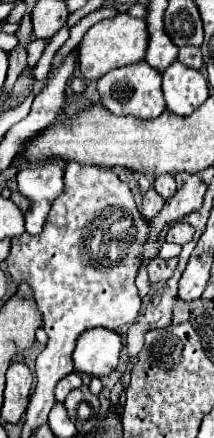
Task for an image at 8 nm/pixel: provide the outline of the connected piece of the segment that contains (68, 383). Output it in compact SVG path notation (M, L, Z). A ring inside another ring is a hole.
M77 371L65 375L65 377L57 383L57 387L55 387L55 399L57 399L57 401L65 401L67 393L69 393L71 389L75 389L75 387L81 387L81 385L83 385L83 381L81 381L81 375L79 375Z

